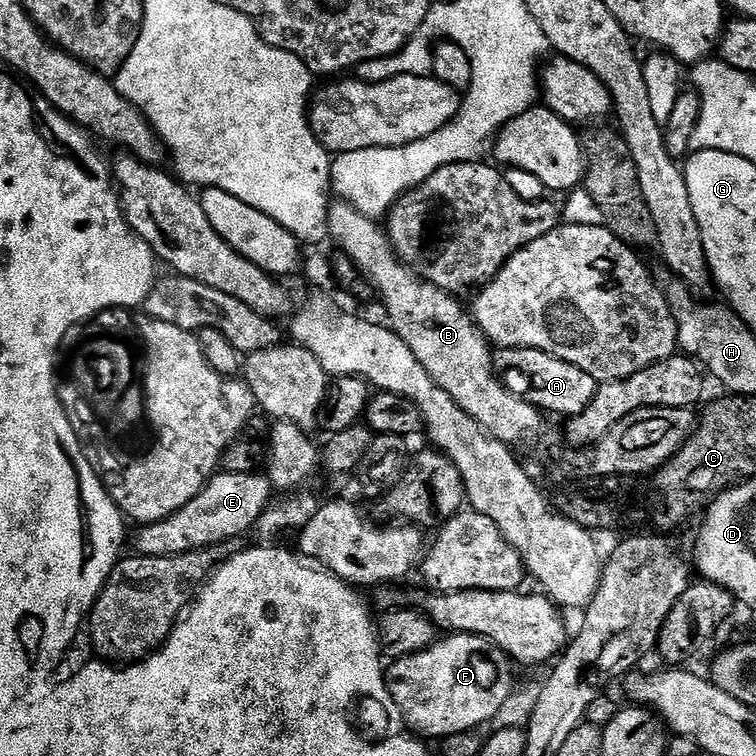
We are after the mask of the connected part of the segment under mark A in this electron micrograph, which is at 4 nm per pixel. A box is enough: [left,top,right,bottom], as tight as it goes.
[494,348,598,418]

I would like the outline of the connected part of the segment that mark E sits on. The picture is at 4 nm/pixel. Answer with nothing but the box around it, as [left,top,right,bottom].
[135,471,274,556]

